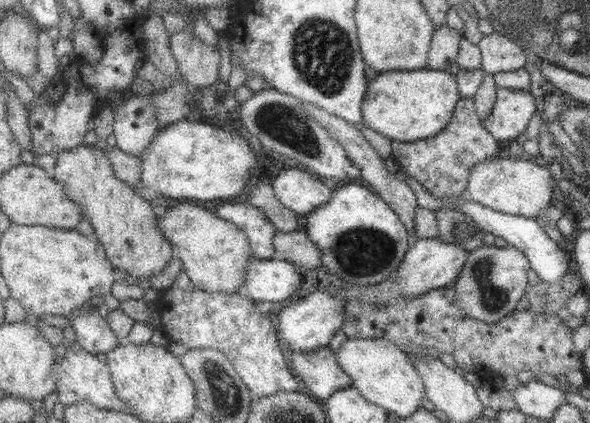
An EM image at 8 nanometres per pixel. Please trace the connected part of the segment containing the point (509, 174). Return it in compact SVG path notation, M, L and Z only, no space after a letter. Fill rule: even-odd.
M497 157L474 166L468 178L465 195L494 211L538 218L551 206L555 188L553 173L556 171L530 161Z

